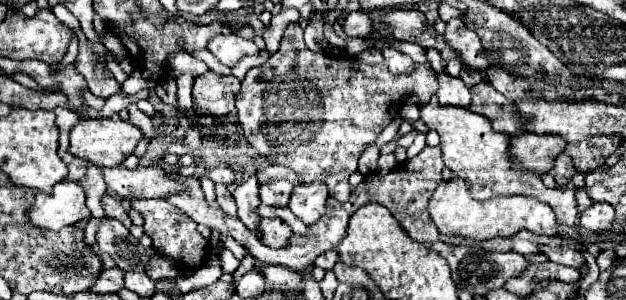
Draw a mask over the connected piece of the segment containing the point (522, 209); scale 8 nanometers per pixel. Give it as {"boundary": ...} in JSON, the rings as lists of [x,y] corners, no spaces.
{"boundary":[[[455,177],[452,181],[442,181],[434,195],[430,197],[430,217],[434,219],[436,227],[444,235],[464,237],[474,241],[486,241],[492,237],[512,237],[520,229],[528,229],[536,235],[556,235],[558,223],[554,211],[536,199],[524,195],[496,195],[488,201],[476,201],[470,197],[468,186],[462,179]]]}

